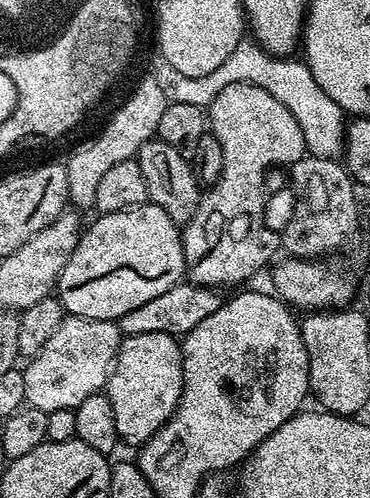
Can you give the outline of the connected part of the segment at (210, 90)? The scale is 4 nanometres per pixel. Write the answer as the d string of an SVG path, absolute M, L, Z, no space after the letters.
M245 37L240 40L238 49L234 49L234 53L230 53L230 57L226 57L226 61L222 61L222 65L214 69L214 73L206 73L206 77L182 77L178 69L167 65L161 66L161 71L155 72L154 77L160 82L166 97L171 102L198 105L202 108L207 108L208 104L214 101L214 97L218 97L218 93L226 89L226 85L249 83L264 87L266 93L270 93L270 97L282 101L282 105L286 105L286 109L294 113L294 121L298 121L302 129L307 154L327 159L343 156L346 134L345 111L314 79L314 73L310 73L307 62L292 58L272 55L265 51L255 39Z

